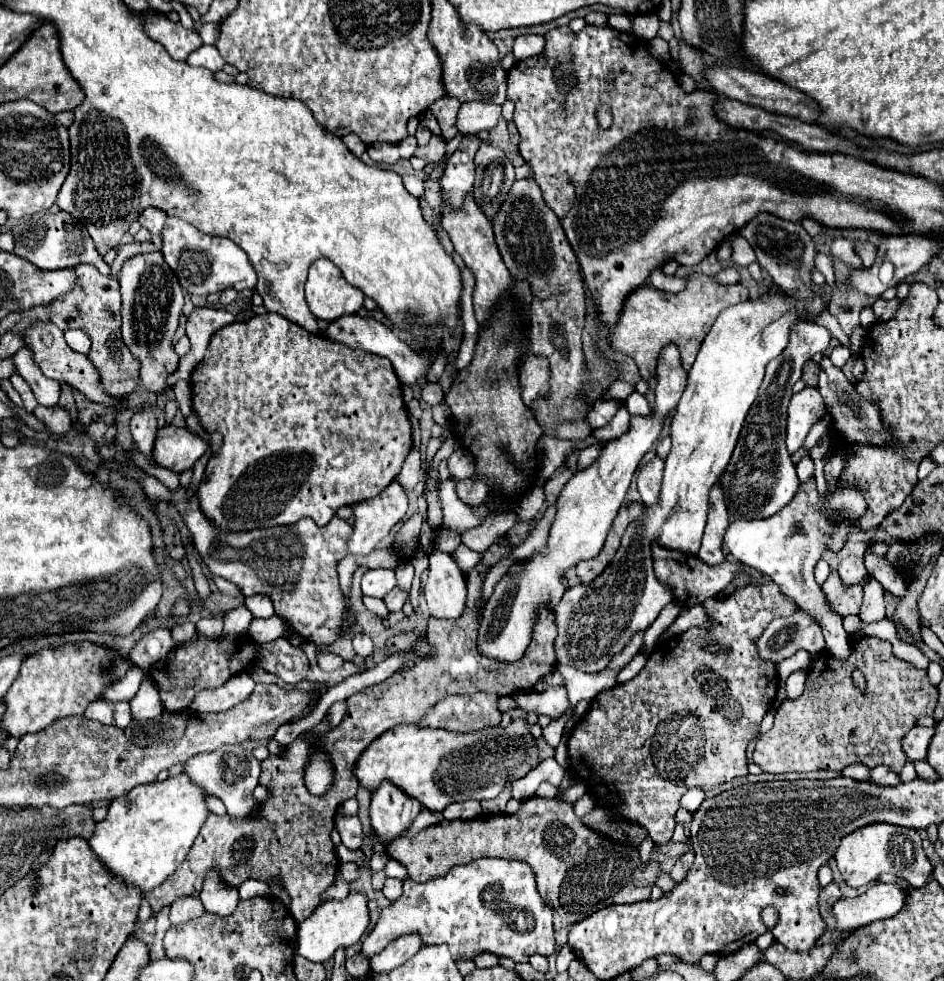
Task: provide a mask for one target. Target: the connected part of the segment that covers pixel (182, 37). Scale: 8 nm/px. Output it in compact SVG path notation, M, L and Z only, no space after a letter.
M148 15L144 19L144 31L150 39L160 43L168 55L176 61L186 61L186 57L202 47L198 31L182 27L182 23L172 23L166 15Z

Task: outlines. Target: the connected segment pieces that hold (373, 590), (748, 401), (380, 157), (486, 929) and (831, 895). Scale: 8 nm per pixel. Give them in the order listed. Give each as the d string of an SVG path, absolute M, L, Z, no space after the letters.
M368 569L362 577L362 593L370 597L386 597L394 585L394 569Z
M770 289L768 297L760 297L756 301L750 299L750 301L732 305L718 315L716 323L712 325L710 333L706 335L698 351L692 371L688 373L686 391L670 423L672 449L666 457L660 499L654 505L646 505L646 511L642 513L642 517L638 517L626 527L620 547L614 559L610 561L610 565L602 571L602 575L598 575L594 583L578 583L570 587L566 595L562 597L562 603L554 609L556 625L558 625L558 637L554 643L556 663L576 665L577 669L589 674L602 671L604 667L608 667L612 657L618 655L626 647L626 643L634 637L634 633L646 631L656 621L664 605L668 605L674 599L674 591L670 591L670 587L666 587L654 575L652 545L656 543L666 549L676 549L682 553L698 555L698 547L704 535L706 515L708 515L708 493L714 487L714 483L718 483L718 479L722 477L722 471L726 469L730 461L742 423L762 385L764 369L768 361L778 357L784 351L794 323L802 321L802 317L796 315L796 311L790 307L788 301L796 301L796 299L788 297L784 291L780 291L778 295L774 289Z
M372 143L372 145L368 145L368 155L372 157L372 161L386 163L386 165L392 165L400 159L398 147L390 145L390 143Z
M478 859L468 865L458 865L446 877L436 877L426 883L414 883L410 877L406 877L404 893L394 903L384 907L376 927L362 943L362 953L372 957L390 941L406 933L418 933L422 937L422 945L446 943L454 961L474 961L480 953L492 953L496 957L510 957L514 963L526 963L534 953L550 957L556 951L552 911L536 891L536 879L530 865L508 859Z
M836 883L826 885L820 893L820 915L824 917L830 931L836 927L836 919L830 919L830 905L834 905L840 897L842 897L842 893L840 893L840 887Z

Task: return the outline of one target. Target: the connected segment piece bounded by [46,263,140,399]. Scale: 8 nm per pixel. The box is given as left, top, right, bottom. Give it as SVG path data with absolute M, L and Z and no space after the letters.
M80 263L78 267L74 267L74 273L76 273L74 287L70 291L66 291L66 295L60 295L58 299L54 299L54 303L46 305L48 317L54 325L58 325L64 331L80 327L90 335L92 347L88 351L88 357L94 363L96 371L100 373L100 383L104 387L104 391L114 399L126 397L138 387L140 375L138 375L138 359L134 359L134 355L130 355L130 349L122 343L120 285L116 279L104 277L90 263L88 265Z

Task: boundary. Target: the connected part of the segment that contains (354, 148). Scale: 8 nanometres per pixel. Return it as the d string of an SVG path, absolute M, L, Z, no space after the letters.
M346 135L342 141L346 143L346 147L348 147L356 157L360 157L360 155L366 151L366 145L362 143L362 139L358 139L358 135Z

